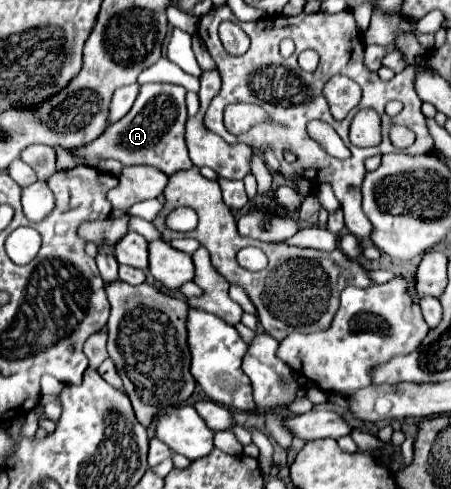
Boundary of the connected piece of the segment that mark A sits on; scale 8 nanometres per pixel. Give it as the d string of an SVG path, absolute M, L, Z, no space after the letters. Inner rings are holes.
M143 84L139 98L135 100L129 114L121 120L113 122L93 144L85 144L85 148L77 148L77 152L65 152L65 148L55 148L57 152L57 170L67 172L79 164L93 166L97 160L119 160L125 166L153 166L163 170L167 146L175 146L175 172L187 170L193 166L187 144L185 144L185 122L187 122L187 108L185 108L185 88L171 86L171 84Z

